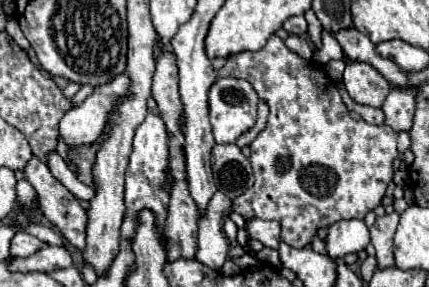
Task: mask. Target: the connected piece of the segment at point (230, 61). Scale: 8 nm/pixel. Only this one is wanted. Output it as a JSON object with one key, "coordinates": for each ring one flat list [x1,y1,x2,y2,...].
{"coordinates":[[274,34,274,36,266,42,266,46,264,46,262,50,256,50,256,52,246,50,246,52,238,52,238,54,228,56,228,58,226,58,226,64,218,70,218,76,230,76,230,78,240,78,240,80,250,82,250,84,254,86,258,98,264,100,264,102,268,104,268,108,270,108,266,128,264,128,264,130,258,134,258,138,250,144,250,164,256,182,254,182,254,186,252,186,250,190,246,190,240,198,234,198,234,210,236,210,238,214,242,214,244,218,256,216,256,218,264,218,264,220,278,220,278,222,282,224,282,240,284,240,286,244,290,244,292,248,304,248,304,246,310,244,310,240,312,240,312,236,316,234,318,228,326,228,326,226,330,226,330,224,334,224,334,222,340,222,340,220,354,220,354,218,364,220,364,216,380,204,380,200,382,200,382,196,384,196,384,190,386,190,386,186,388,186,388,182,392,180,392,174,394,174,394,172,392,172,392,160,398,156,398,152,396,152,396,138,398,138,398,134,396,134,394,130,388,130,386,124,382,124,382,126,372,126,372,124,366,124,366,122,356,122,356,120,350,116,348,108,344,106,338,88,336,88,334,82,328,78,324,66,320,66,320,64,316,64,316,62,312,62,312,60,304,60,304,58,300,58,298,54,290,52,290,50,286,48,286,44]]}

